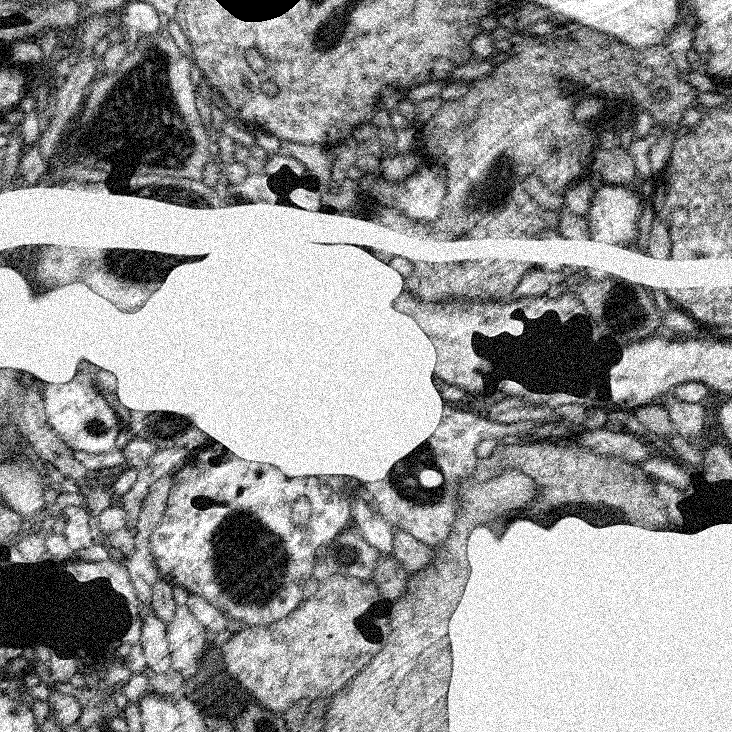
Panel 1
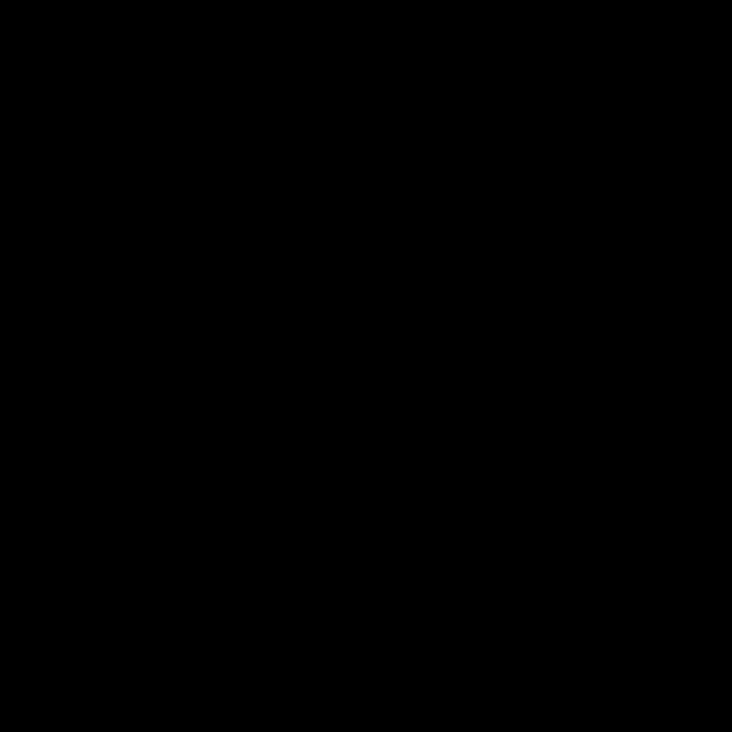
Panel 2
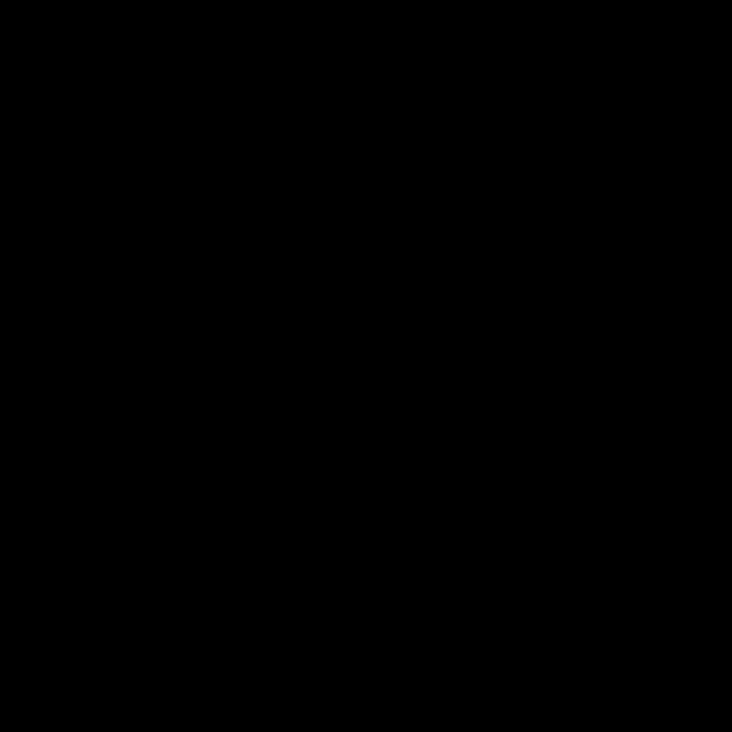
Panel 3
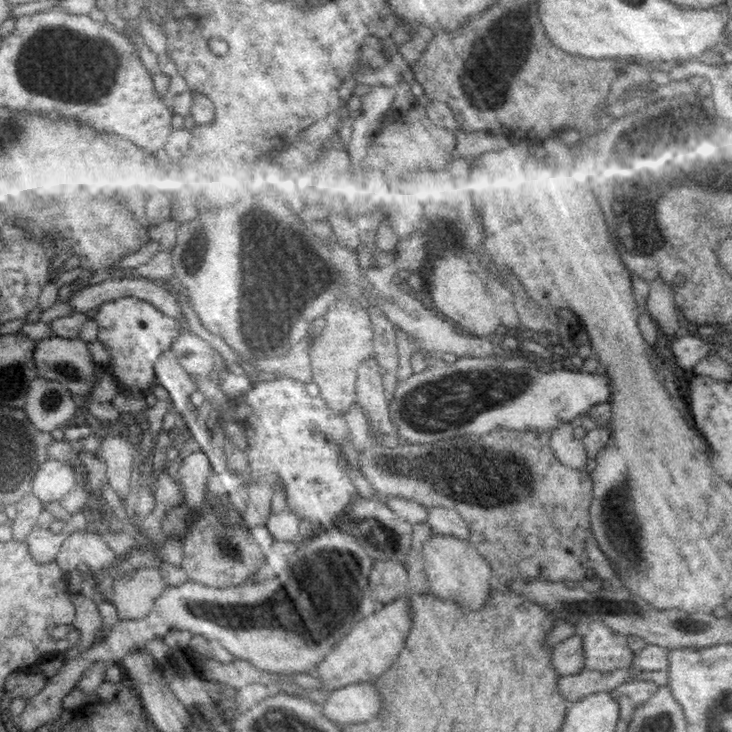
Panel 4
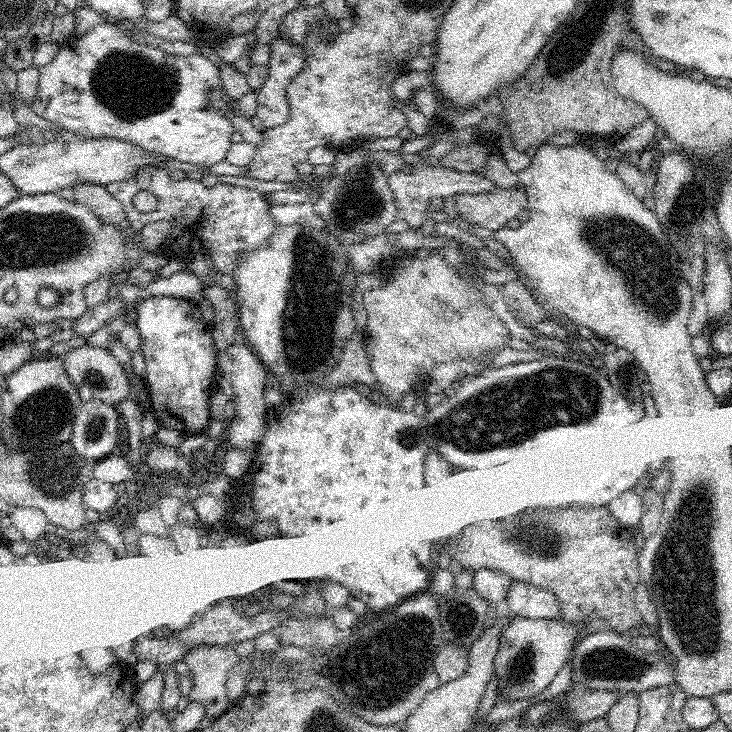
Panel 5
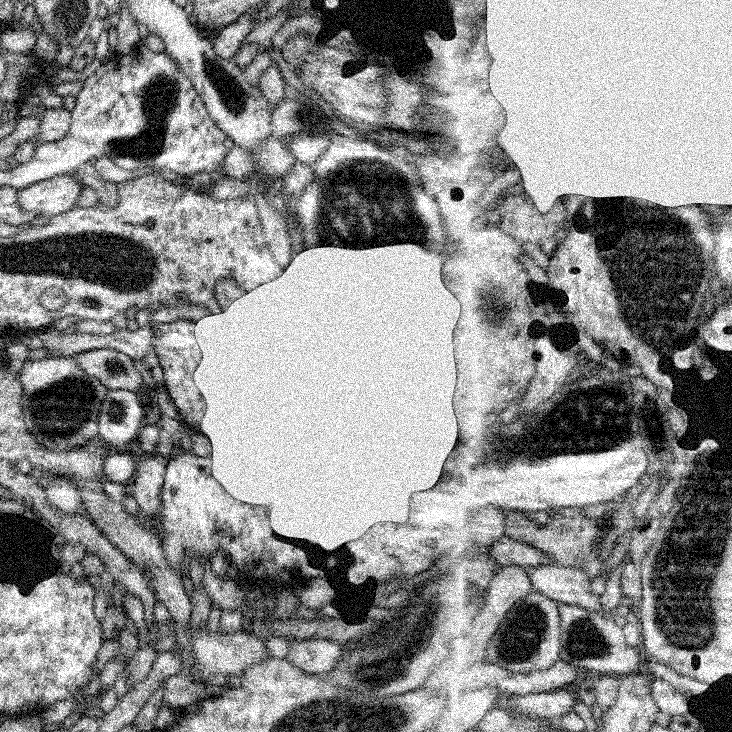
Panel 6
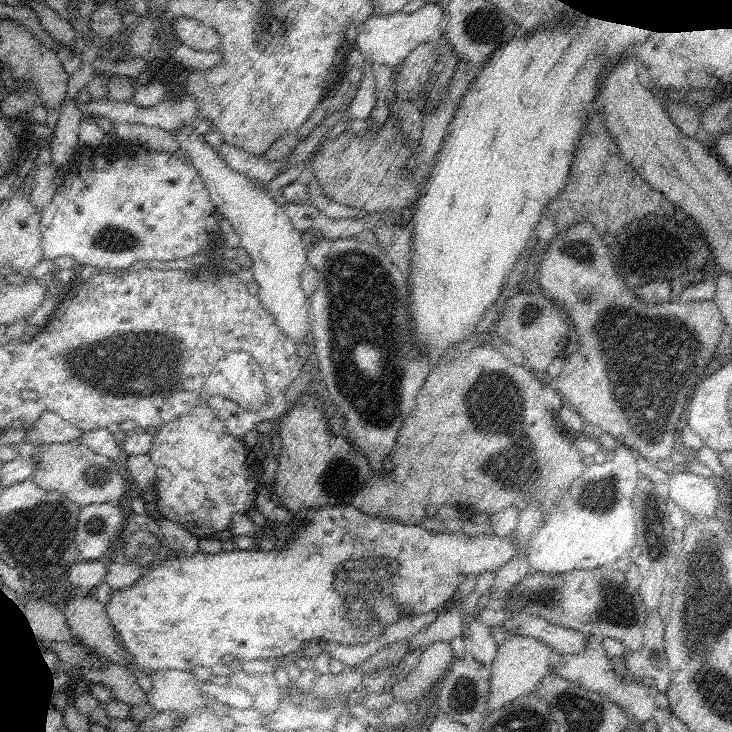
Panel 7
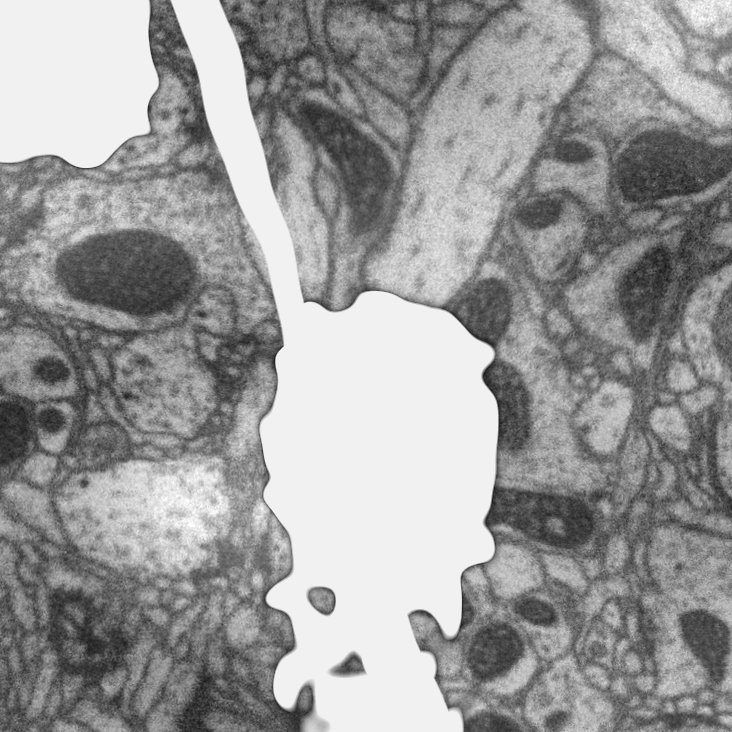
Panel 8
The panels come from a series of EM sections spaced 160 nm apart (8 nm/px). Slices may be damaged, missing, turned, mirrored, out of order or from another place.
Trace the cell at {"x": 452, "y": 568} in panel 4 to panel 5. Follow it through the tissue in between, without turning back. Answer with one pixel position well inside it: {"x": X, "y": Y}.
{"x": 532, "y": 655}

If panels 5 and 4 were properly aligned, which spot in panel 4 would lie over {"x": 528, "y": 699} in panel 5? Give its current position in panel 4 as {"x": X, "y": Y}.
{"x": 461, "y": 638}

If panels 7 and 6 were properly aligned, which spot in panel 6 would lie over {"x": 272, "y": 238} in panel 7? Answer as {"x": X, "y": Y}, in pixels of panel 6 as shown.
{"x": 248, "y": 143}

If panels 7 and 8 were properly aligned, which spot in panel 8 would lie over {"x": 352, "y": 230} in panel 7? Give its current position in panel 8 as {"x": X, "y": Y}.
{"x": 368, "y": 115}

